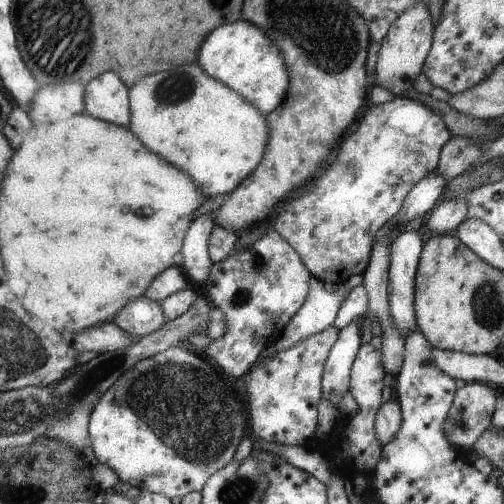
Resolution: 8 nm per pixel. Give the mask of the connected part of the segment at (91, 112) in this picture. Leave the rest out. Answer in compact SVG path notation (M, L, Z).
M105 72L85 86L85 114L117 126L129 126L128 88L114 72Z

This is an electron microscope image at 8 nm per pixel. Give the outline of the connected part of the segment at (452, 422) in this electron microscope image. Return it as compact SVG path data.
M466 382L455 390L443 430L449 444L465 454L479 434L489 428L495 408L495 392L484 382Z

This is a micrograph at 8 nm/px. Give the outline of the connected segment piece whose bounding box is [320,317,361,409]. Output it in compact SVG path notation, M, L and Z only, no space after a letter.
M361 317L353 318L349 324L338 329L338 335L325 359L320 389L322 397L337 409L343 394L348 391L350 368L361 344L359 338Z

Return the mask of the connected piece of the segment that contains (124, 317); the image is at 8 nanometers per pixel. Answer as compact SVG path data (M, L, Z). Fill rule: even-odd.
M144 296L127 302L111 318L111 323L121 328L128 336L135 338L155 332L163 322L165 322L165 316L161 312L160 302L149 300Z

